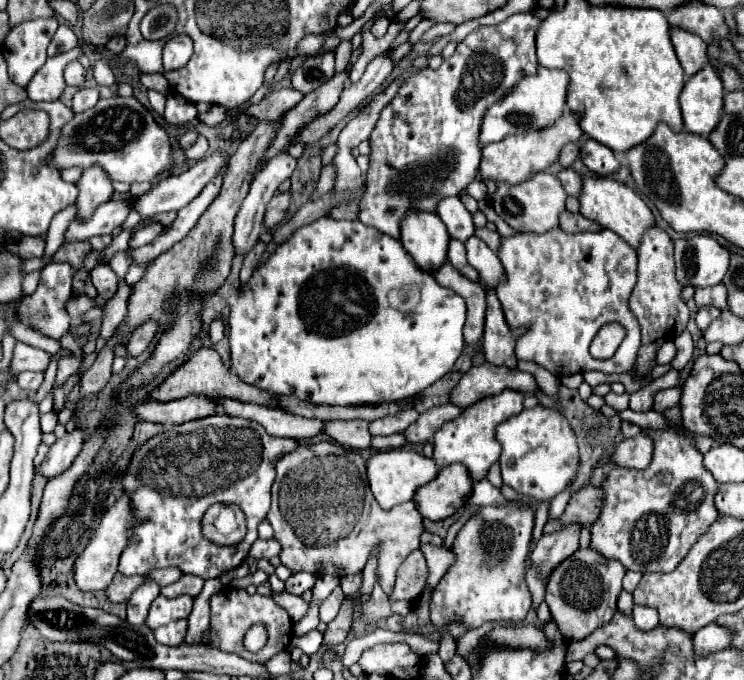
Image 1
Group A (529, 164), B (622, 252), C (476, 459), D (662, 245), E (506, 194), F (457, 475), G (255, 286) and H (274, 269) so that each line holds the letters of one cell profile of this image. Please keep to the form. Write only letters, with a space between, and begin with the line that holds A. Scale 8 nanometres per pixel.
A
B
C
D
E
F
G H

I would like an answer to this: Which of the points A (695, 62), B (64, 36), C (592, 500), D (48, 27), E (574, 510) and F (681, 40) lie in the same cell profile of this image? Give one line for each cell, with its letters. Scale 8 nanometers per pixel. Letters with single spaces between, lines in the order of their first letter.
A F
B
C E
D

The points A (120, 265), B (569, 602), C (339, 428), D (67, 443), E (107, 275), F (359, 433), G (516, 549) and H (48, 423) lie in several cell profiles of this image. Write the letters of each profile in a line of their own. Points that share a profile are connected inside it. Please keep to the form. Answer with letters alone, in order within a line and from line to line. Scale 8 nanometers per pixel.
A
B
C F
D
E
G
H

